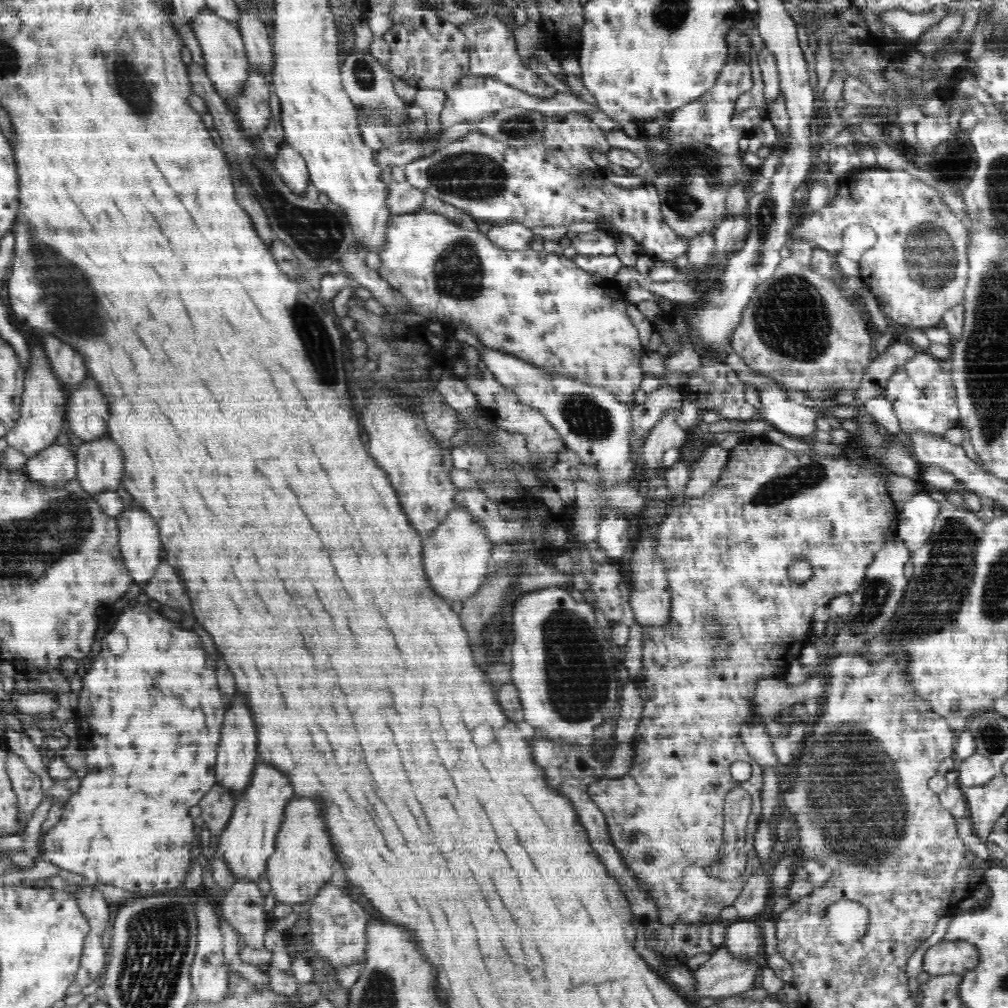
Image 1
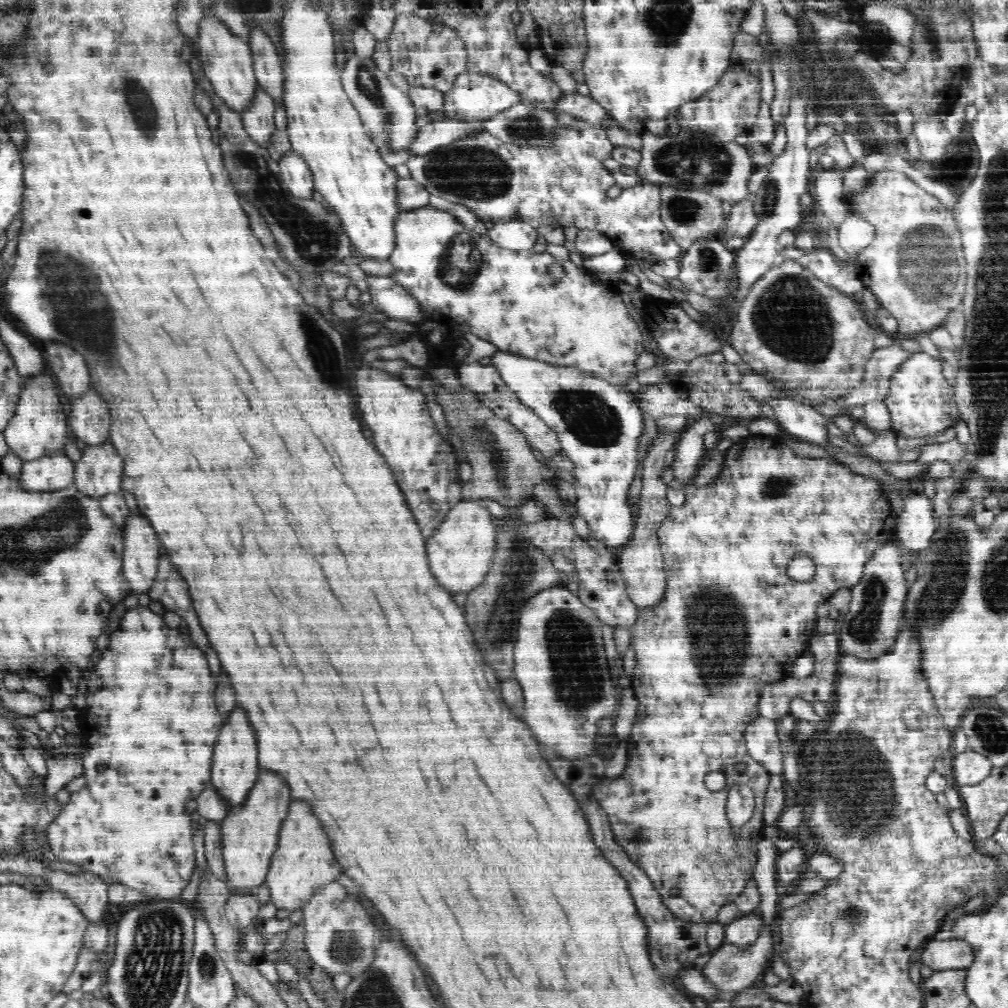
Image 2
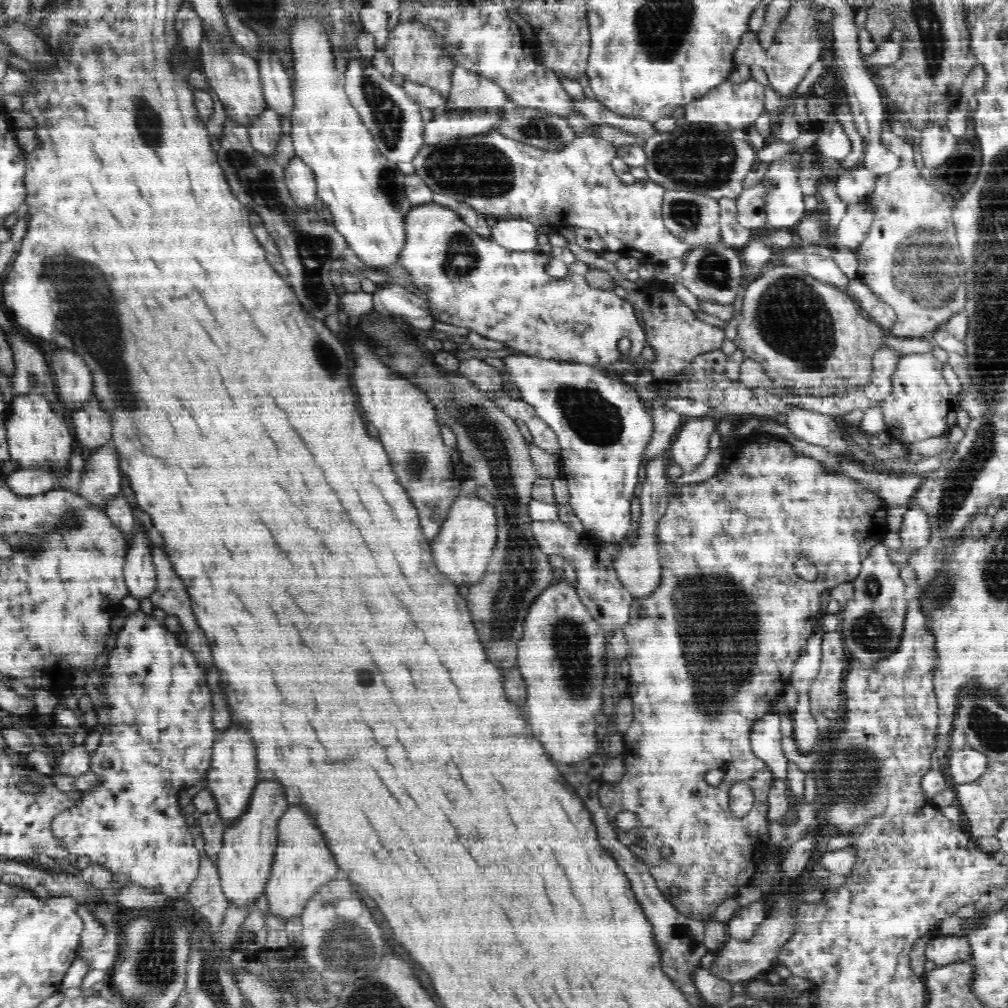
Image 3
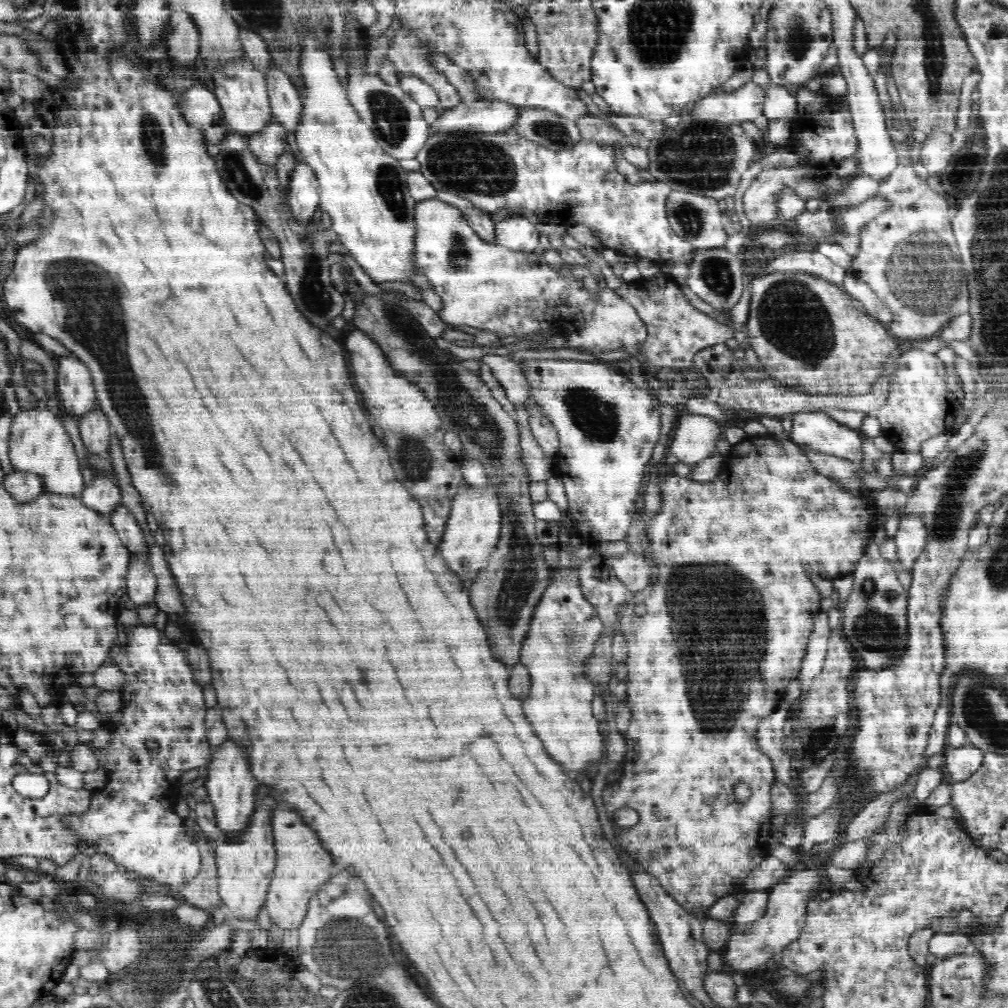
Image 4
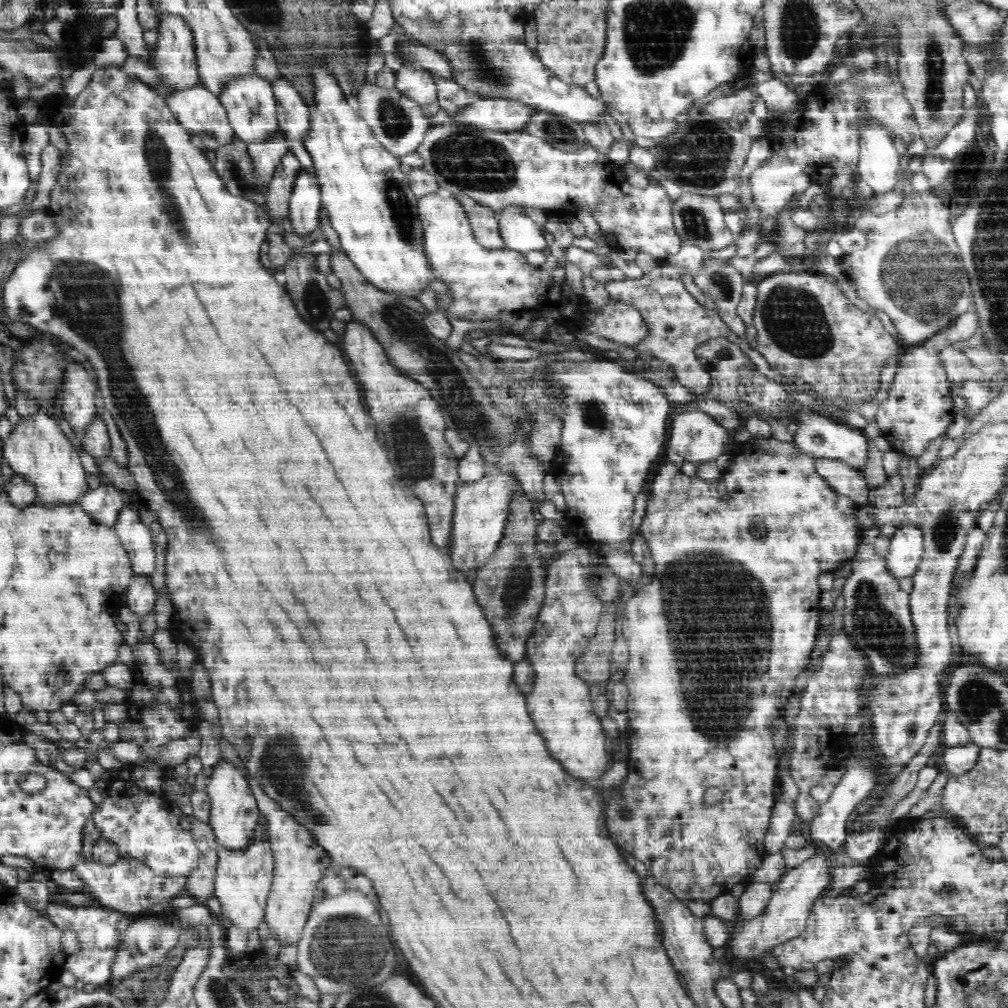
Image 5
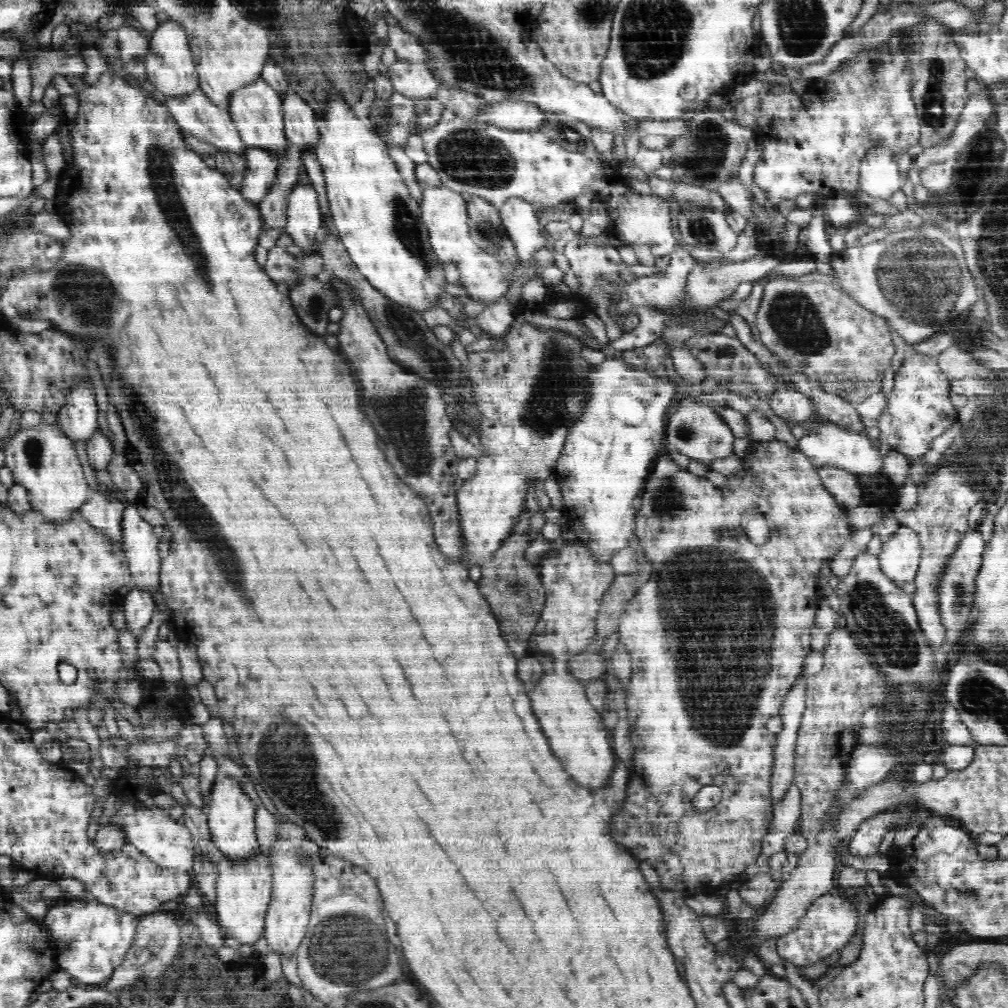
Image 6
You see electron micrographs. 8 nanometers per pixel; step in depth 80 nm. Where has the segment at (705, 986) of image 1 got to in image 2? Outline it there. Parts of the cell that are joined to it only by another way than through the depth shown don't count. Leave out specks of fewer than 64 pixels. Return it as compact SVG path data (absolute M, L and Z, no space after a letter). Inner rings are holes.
M764 930L751 946L746 946L745 949L742 946L734 946L733 943L725 943L713 950L709 961L701 971L705 979L709 980L717 990L739 993L754 985L756 978L768 966L772 956L774 956L774 938L770 936L770 930Z

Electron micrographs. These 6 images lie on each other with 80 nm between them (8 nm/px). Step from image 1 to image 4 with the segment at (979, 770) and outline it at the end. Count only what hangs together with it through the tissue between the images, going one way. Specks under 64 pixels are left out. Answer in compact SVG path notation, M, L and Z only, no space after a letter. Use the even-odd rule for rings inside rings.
M966 744L960 748L947 748L944 755L943 771L949 782L963 782L982 767L983 752L974 745Z

